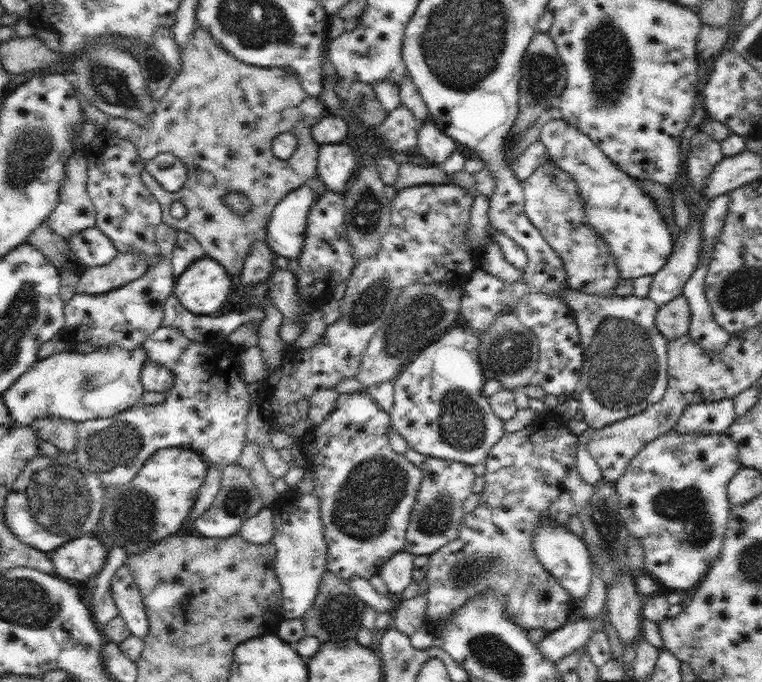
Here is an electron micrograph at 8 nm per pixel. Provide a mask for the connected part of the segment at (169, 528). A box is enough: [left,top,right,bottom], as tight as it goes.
[100,447,207,555]

